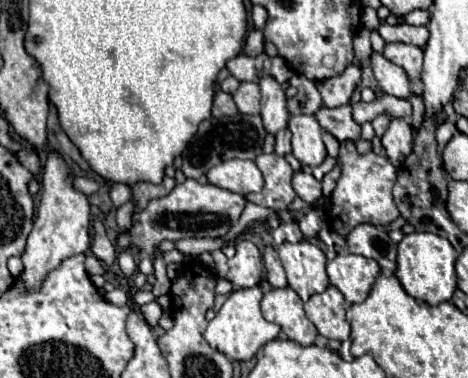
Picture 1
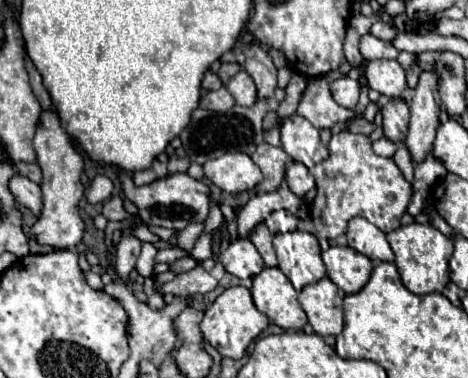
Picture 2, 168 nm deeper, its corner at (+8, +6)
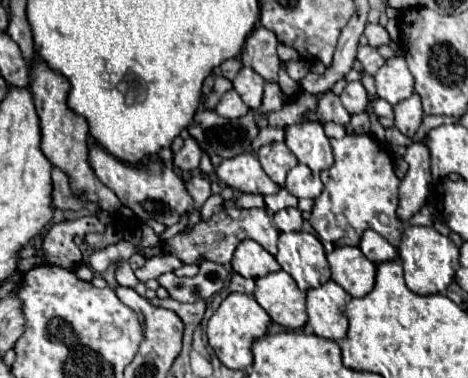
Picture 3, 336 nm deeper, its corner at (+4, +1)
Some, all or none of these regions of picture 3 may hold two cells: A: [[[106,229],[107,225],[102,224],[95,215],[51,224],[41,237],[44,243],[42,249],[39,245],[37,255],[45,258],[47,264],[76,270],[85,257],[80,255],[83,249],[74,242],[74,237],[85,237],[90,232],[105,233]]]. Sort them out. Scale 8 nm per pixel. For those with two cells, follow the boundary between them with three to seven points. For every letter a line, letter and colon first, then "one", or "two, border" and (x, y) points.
A: one

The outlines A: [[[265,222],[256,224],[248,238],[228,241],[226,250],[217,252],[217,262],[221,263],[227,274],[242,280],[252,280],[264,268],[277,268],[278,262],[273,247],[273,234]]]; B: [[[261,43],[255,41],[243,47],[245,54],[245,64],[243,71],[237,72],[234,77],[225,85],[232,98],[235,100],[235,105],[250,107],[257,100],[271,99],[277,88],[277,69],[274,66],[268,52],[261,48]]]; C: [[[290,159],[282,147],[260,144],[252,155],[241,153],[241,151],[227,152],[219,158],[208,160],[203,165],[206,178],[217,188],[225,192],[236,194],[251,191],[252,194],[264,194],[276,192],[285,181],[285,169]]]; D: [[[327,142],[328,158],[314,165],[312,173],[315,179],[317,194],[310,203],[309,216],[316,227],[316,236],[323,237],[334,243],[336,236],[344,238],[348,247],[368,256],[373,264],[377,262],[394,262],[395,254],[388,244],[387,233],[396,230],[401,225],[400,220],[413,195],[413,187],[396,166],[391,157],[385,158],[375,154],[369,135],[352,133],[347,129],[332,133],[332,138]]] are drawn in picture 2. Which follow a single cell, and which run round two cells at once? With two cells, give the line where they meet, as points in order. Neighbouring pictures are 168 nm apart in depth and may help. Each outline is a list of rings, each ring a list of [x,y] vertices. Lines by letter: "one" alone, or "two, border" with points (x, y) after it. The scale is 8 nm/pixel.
A: two, border (249, 237), (257, 252), (265, 267)
B: two, border (243, 71), (253, 81), (257, 99)
C: two, border (251, 155), (253, 163), (262, 175), (262, 178), (251, 191)
D: two, border (386, 233), (365, 217), (355, 215), (346, 224), (343, 236)

